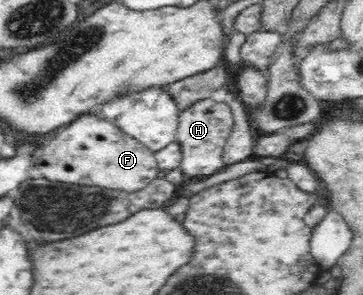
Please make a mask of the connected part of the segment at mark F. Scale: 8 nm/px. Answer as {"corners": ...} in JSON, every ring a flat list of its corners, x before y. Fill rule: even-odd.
{"corners":[[94,112,76,117,65,128,53,129,51,134,49,132,49,138,51,136,55,136,55,139,45,143,37,158,39,170,51,180,133,192,147,186,158,174,162,174,151,149,112,122,97,118]]}

